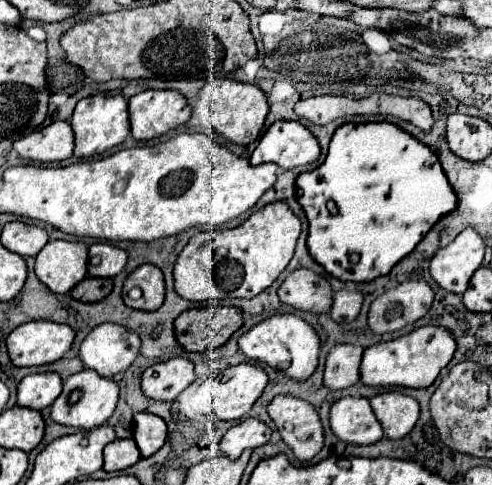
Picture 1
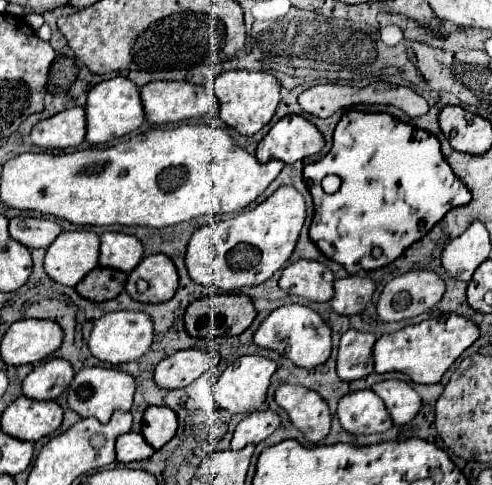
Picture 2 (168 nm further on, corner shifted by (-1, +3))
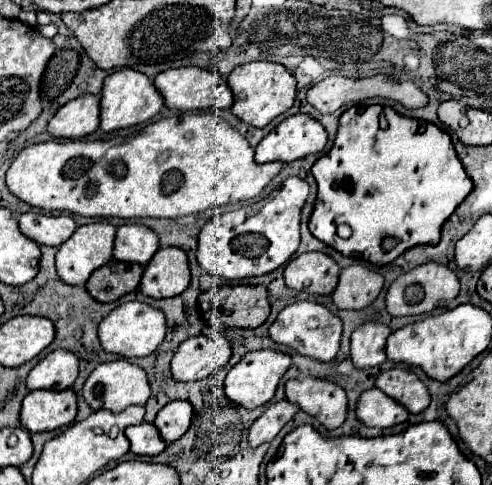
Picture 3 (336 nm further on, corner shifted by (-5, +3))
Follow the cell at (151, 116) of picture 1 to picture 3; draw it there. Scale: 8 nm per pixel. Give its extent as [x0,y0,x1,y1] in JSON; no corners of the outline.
[155,66,233,110]

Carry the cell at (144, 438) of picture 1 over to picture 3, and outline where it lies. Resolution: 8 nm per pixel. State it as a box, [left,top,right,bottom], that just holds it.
[155,400,193,444]

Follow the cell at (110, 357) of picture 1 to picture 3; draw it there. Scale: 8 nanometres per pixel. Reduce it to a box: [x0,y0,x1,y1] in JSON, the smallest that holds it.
[99,300,167,358]

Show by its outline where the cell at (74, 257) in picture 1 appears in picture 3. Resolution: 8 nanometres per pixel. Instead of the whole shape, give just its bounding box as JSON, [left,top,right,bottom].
[57,222,115,284]

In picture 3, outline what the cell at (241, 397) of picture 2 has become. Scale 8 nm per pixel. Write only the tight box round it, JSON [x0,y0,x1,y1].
[225,350,291,408]

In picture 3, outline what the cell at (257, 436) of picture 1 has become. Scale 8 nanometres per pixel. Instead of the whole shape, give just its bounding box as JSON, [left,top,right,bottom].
[249,400,299,448]

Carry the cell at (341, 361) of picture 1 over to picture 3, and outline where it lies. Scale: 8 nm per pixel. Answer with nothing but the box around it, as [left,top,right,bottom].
[351,322,391,368]

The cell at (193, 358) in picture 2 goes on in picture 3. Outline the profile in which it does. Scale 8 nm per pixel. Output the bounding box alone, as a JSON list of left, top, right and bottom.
[171,336,231,382]

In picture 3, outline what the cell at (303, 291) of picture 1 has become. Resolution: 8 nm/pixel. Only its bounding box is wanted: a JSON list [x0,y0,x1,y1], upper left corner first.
[285,252,339,294]

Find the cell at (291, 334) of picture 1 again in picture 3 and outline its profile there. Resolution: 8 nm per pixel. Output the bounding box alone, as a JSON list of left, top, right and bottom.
[269,302,343,362]

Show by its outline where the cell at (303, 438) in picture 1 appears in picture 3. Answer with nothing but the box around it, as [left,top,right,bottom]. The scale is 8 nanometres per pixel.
[287,376,347,430]

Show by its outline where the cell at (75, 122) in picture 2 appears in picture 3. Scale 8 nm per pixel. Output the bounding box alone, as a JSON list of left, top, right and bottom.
[49,94,99,138]

